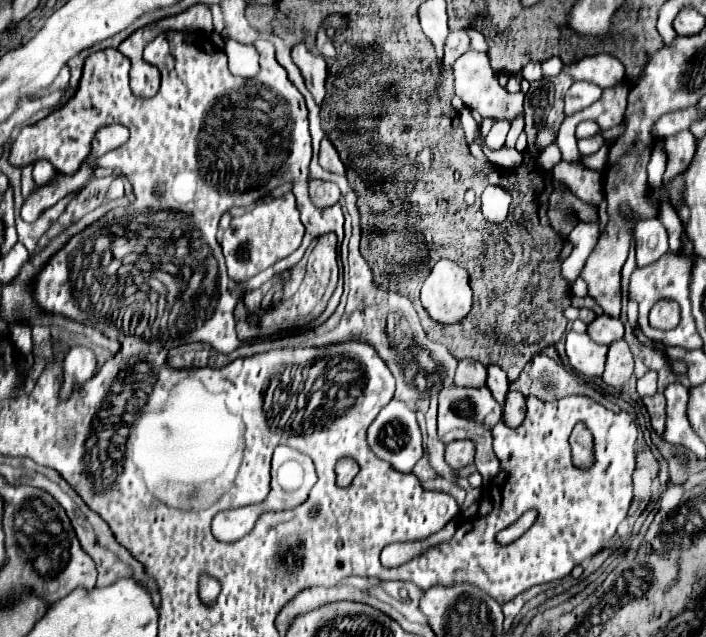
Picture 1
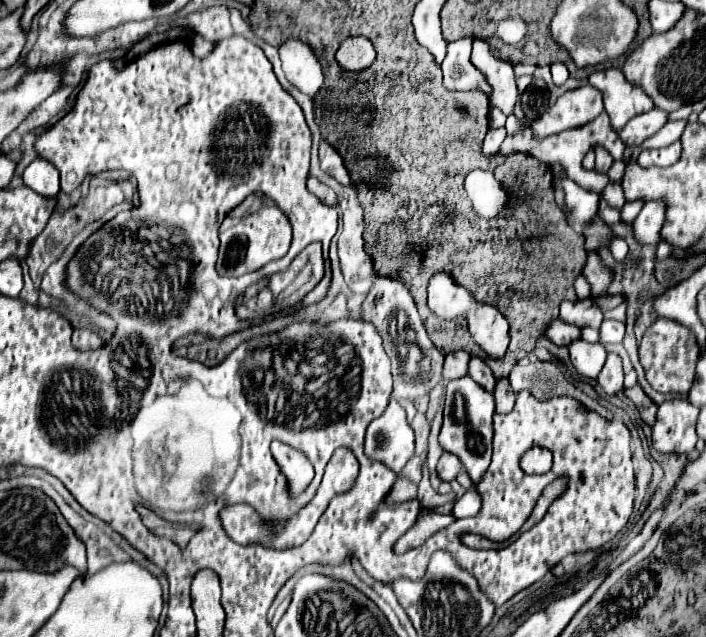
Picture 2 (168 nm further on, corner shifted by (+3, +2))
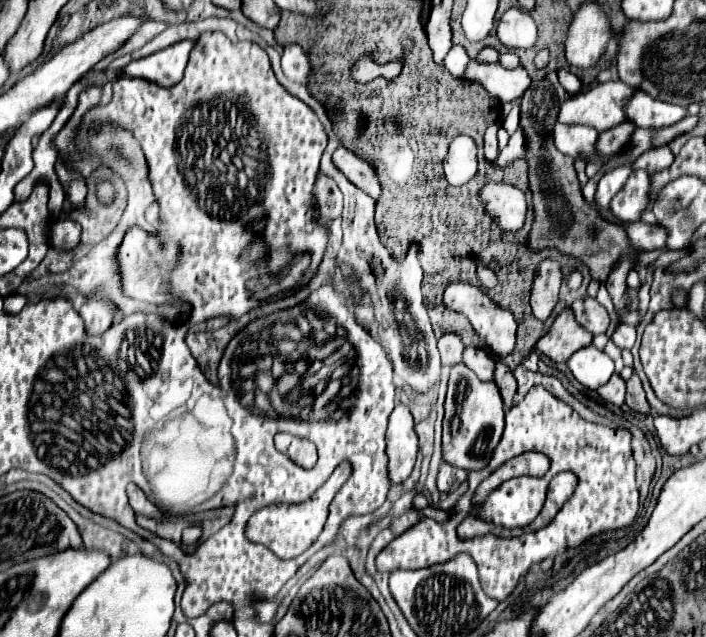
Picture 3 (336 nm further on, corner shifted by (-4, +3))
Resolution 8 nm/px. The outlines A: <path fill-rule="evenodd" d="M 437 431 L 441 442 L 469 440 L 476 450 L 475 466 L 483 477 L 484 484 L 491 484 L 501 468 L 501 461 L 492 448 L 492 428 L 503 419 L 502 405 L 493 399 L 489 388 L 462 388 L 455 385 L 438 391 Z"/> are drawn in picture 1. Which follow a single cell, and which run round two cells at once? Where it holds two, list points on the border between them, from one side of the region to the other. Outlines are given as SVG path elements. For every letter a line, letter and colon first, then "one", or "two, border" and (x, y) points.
A: one

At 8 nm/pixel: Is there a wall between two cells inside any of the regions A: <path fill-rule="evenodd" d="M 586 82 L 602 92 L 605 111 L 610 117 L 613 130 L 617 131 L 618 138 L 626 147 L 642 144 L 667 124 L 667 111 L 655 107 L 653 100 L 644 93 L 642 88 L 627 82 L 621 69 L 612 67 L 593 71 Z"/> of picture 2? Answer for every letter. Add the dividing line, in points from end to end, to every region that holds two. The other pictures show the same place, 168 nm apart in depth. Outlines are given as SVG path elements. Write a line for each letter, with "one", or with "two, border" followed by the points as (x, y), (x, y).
A: two, border (654, 107), (634, 115), (617, 131)

